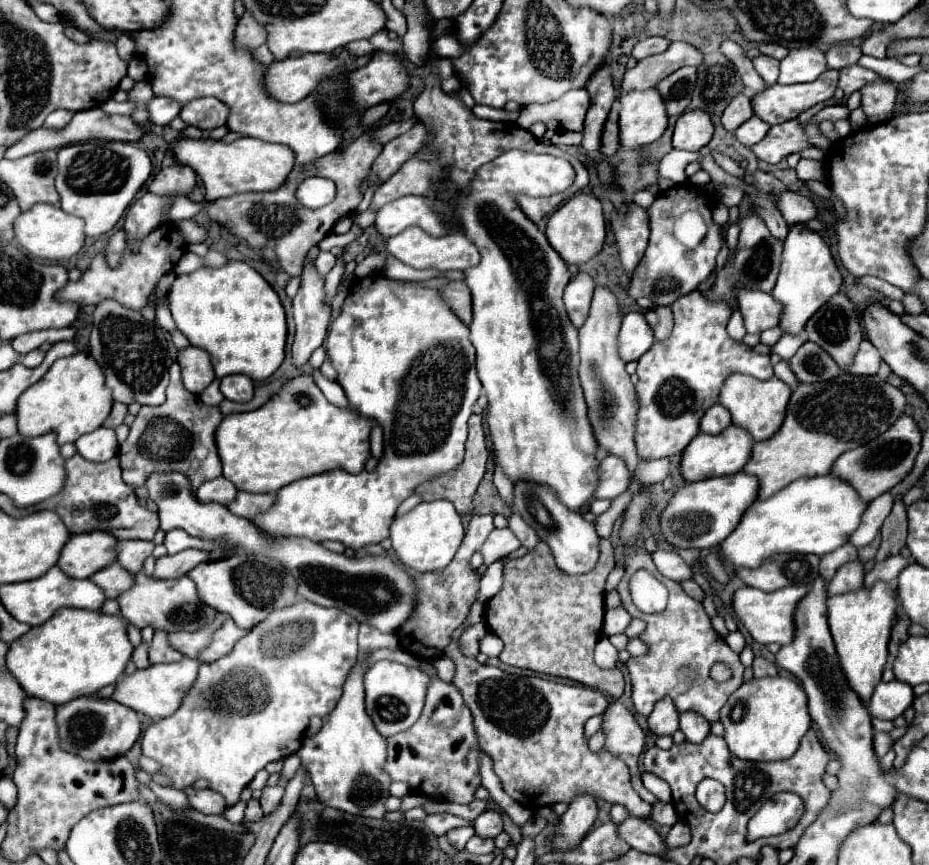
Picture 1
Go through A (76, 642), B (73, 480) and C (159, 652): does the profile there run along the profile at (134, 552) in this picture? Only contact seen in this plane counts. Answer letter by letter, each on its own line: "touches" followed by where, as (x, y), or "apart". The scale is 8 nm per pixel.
A: apart
B: touches (136, 539)
C: apart

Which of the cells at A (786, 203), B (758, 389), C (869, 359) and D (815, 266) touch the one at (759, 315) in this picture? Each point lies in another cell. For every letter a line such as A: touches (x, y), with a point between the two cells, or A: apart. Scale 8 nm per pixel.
A: apart
B: apart
C: apart
D: touches (779, 304)

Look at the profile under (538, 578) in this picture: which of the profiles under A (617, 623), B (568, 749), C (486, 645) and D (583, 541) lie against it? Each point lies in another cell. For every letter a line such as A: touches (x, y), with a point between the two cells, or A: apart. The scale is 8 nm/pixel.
A: touches (602, 621)
B: touches (596, 689)
C: touches (499, 638)
D: touches (566, 572)

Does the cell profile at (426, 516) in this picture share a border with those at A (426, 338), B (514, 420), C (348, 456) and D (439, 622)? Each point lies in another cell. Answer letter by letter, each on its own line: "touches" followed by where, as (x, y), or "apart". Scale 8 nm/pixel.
A: touches (390, 524)
B: apart
C: apart
D: touches (442, 568)

